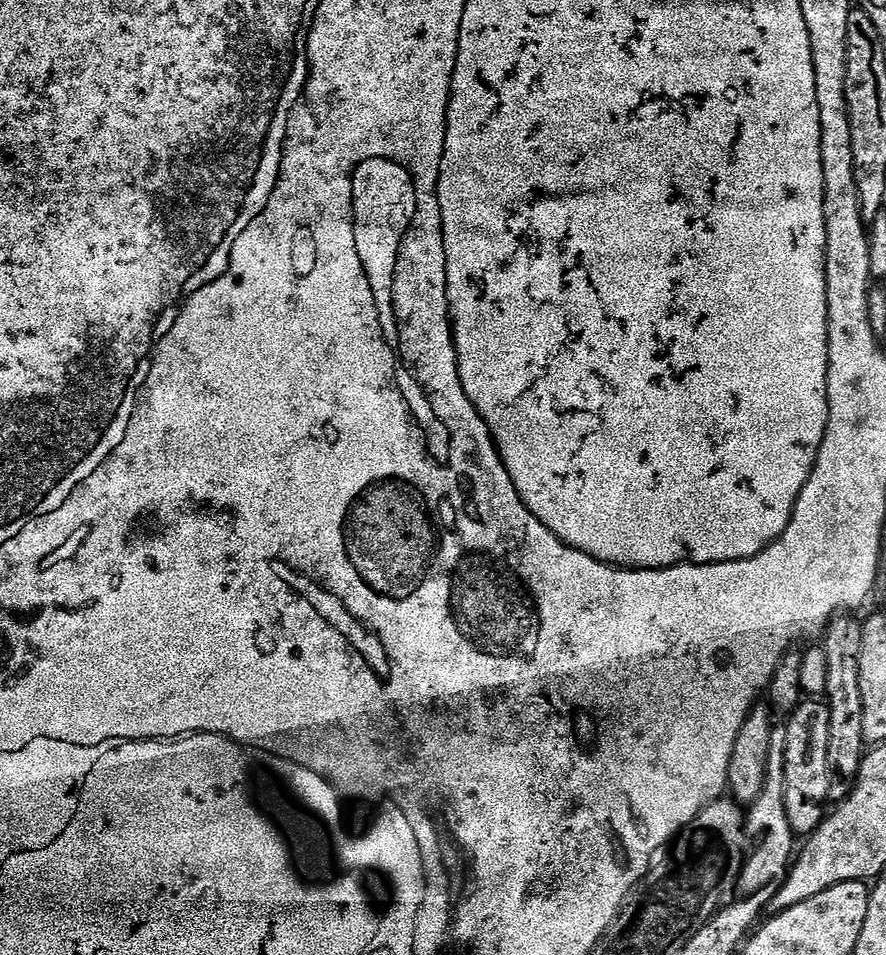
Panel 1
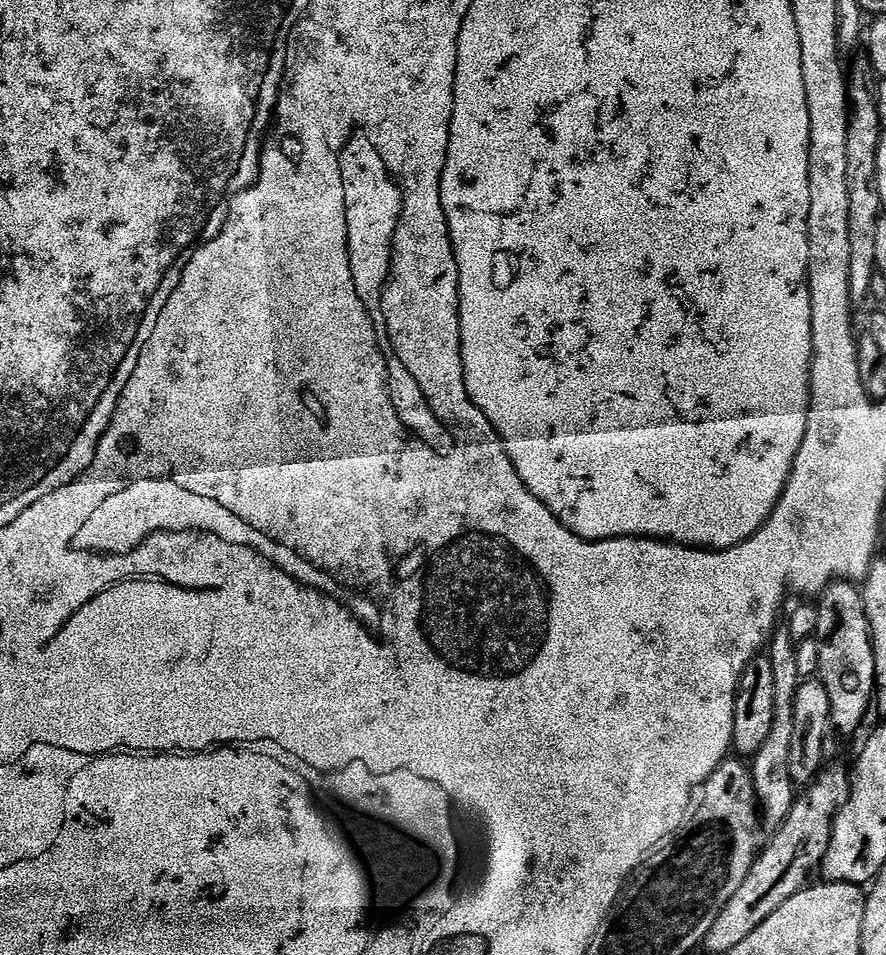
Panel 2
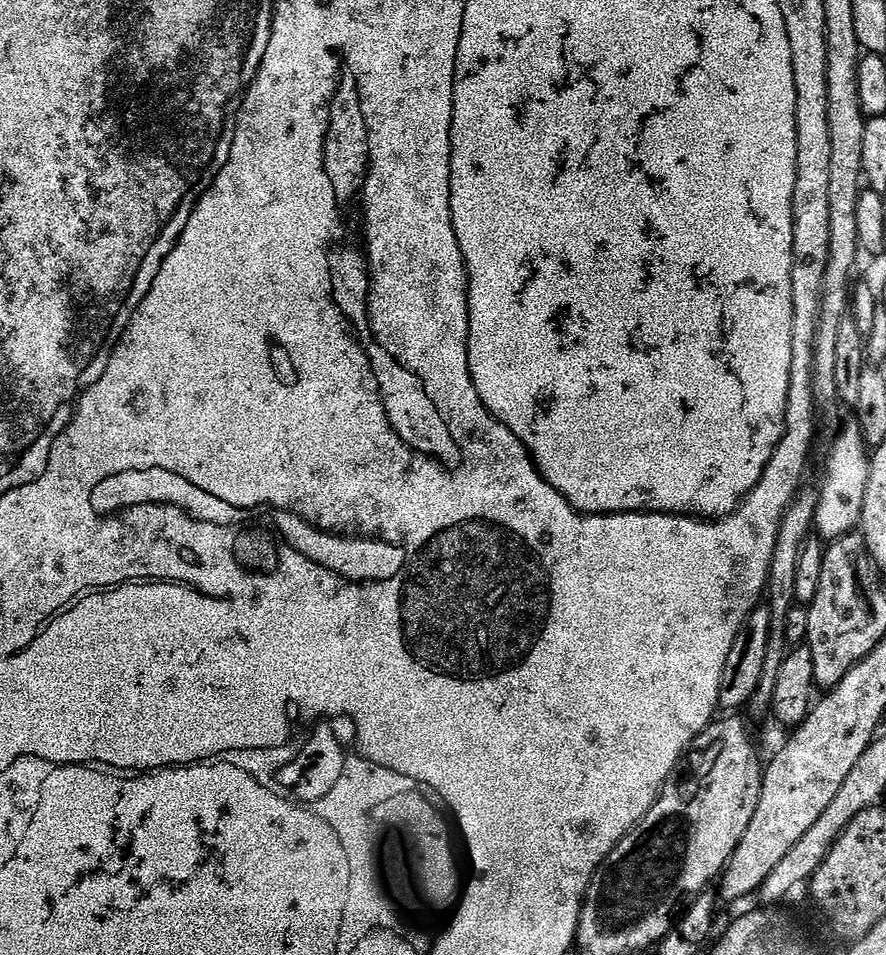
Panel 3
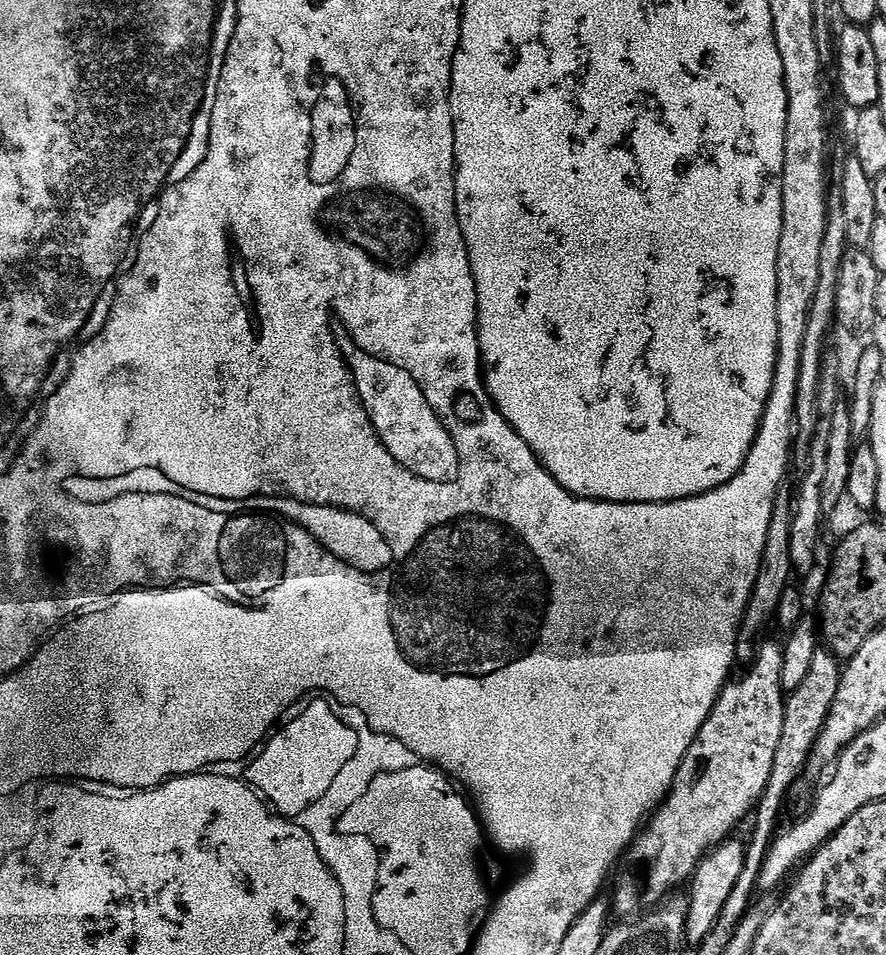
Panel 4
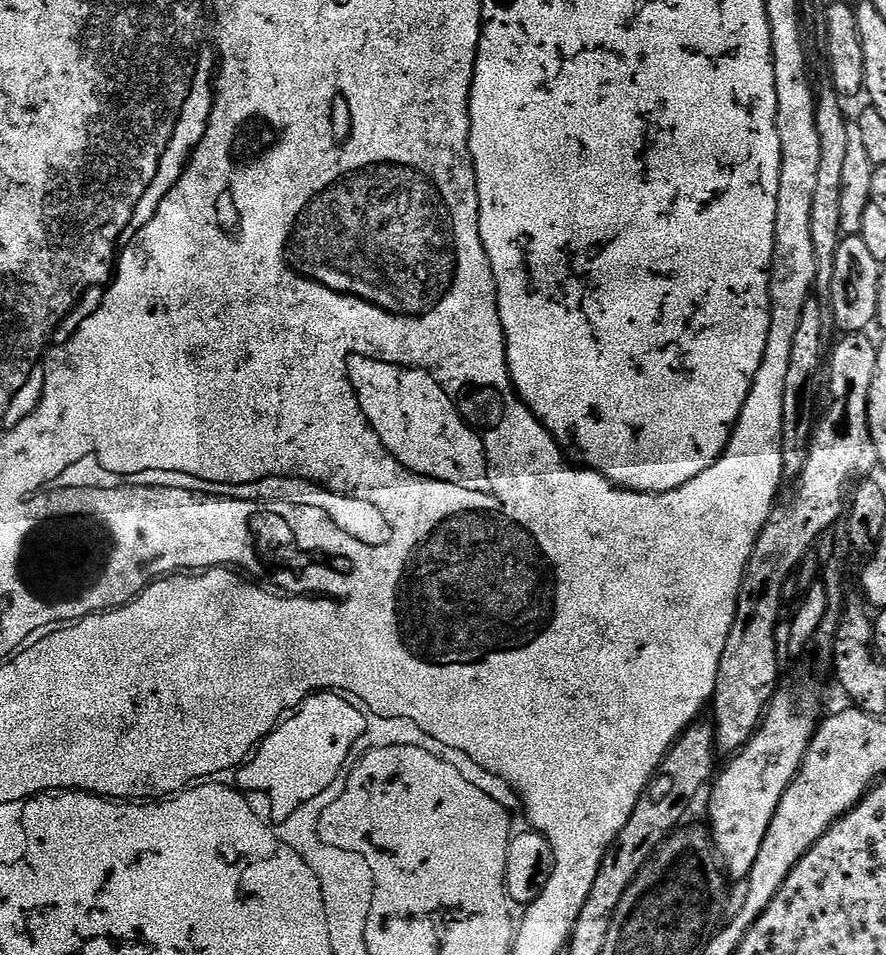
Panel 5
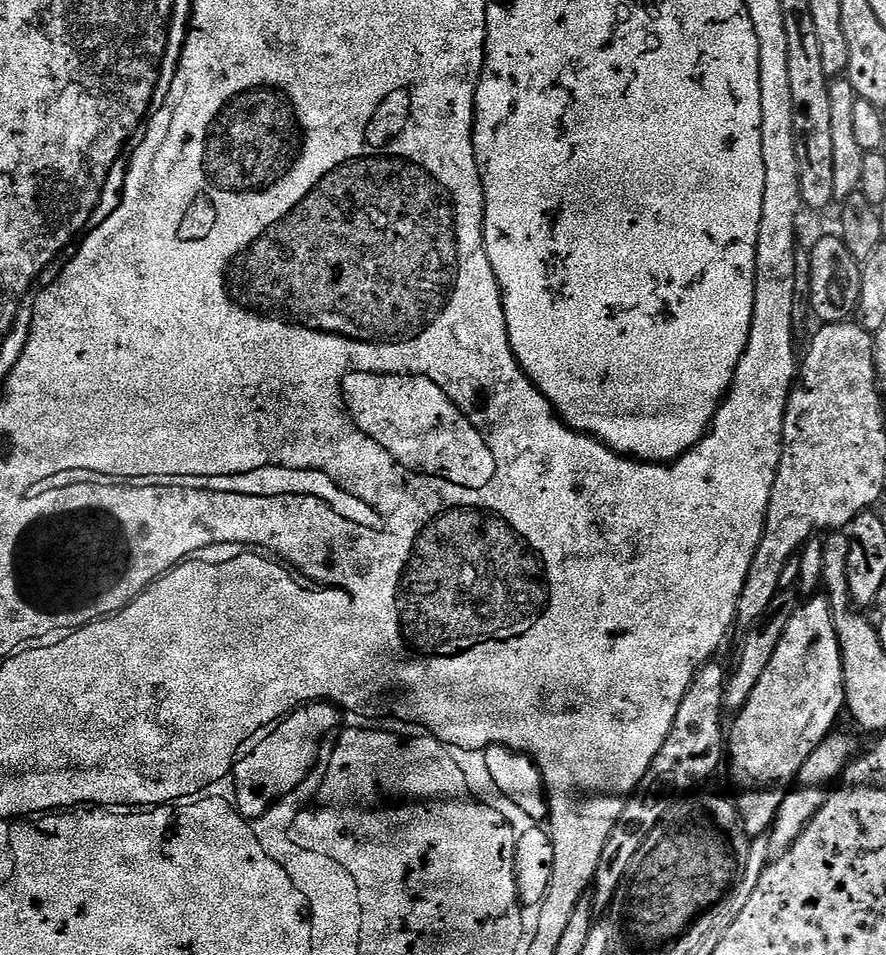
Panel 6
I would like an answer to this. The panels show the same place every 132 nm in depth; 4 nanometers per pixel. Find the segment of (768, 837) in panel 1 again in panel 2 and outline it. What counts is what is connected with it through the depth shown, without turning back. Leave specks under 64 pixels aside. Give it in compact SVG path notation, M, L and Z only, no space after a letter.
M786 624L777 625L772 638L768 643L768 657L773 667L774 673L774 722L771 724L770 735L763 743L762 750L756 752L752 758L752 780L750 776L750 784L754 786L753 795L756 797L757 805L760 811L760 824L769 831L775 833L781 825L784 824L789 812L792 809L793 802L796 797L796 785L792 781L790 774L789 758L790 746L793 744L793 726L794 726L794 702L796 701L797 690L800 685L801 677L798 674L798 662L796 643L794 642L789 628Z

